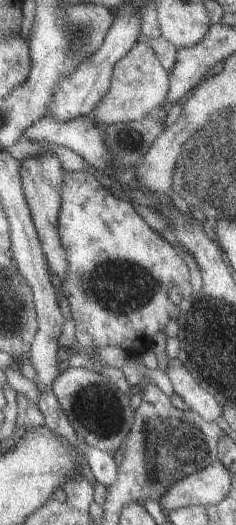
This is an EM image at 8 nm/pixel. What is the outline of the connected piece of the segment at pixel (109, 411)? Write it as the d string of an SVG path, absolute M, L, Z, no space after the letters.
M70 367L56 378L52 388L82 440L112 455L124 445L133 430L137 412L132 408L130 395L118 389L109 377L88 367Z

